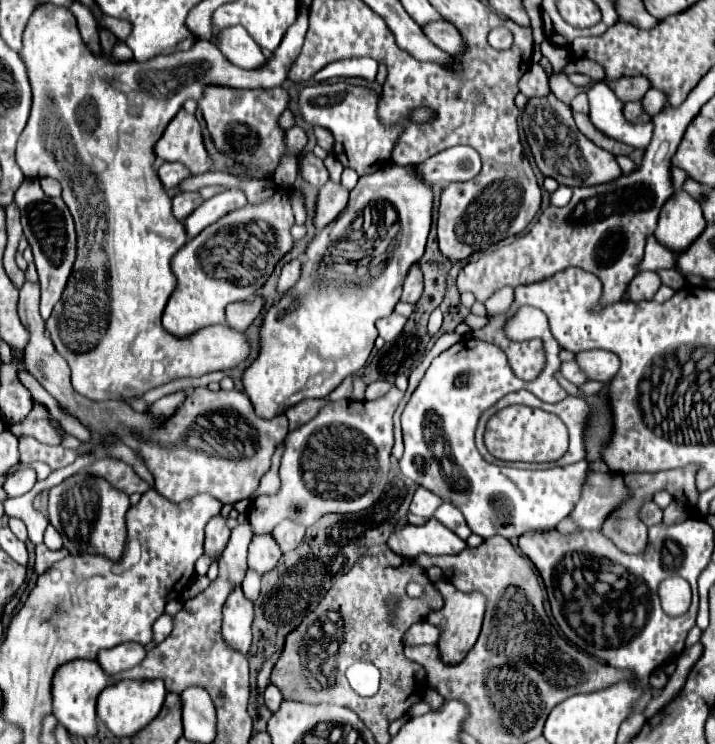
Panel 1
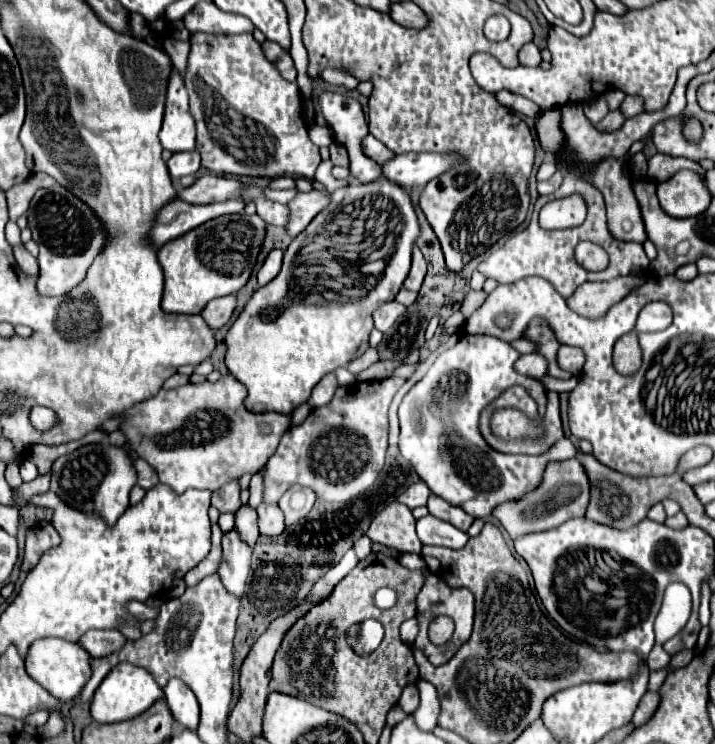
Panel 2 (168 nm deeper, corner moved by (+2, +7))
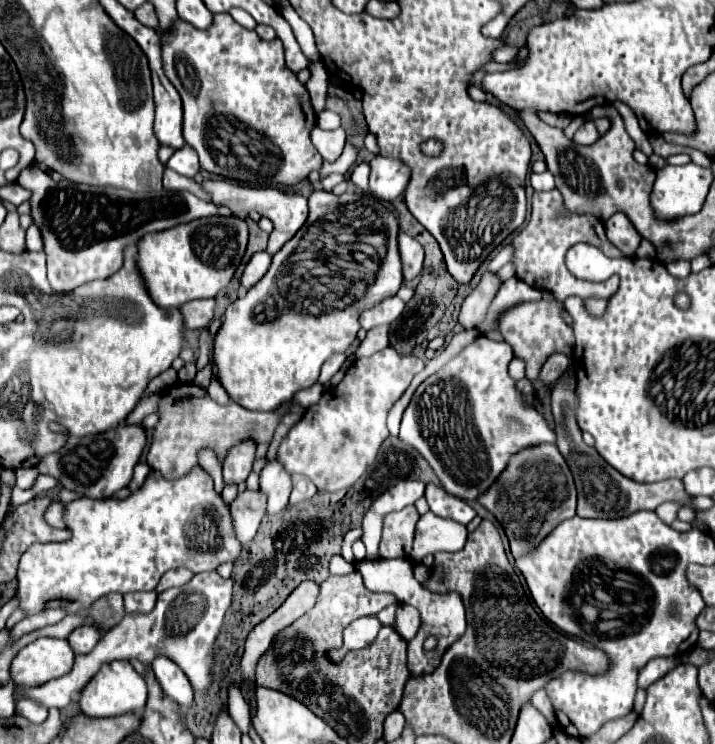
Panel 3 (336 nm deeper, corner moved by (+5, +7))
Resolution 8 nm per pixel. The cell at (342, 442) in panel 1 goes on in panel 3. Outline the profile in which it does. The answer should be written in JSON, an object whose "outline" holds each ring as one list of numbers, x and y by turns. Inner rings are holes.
{"outline":[[394,348,376,352,366,360,354,360,346,370,344,380,334,388,326,388,320,402,310,406,304,412,304,416,282,438,276,454,278,462,284,466,288,474,302,474,310,478,320,492,338,492,352,488,356,480,366,472,366,468,376,460,382,442,388,438,388,428,386,428,388,410,402,396,406,386,412,382,414,374,418,374,422,368,424,362,420,358,400,356,398,352,394,352]]}

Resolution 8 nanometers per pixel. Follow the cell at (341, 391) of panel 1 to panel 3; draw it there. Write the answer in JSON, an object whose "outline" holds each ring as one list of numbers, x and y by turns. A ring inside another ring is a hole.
{"outline":[[388,326,372,328,372,330,366,334,366,338,364,338,364,342,360,344,360,348,356,350,354,358,356,358,356,360,358,360,358,358,368,358,368,356,372,356,374,352,384,350,386,346,388,346]]}

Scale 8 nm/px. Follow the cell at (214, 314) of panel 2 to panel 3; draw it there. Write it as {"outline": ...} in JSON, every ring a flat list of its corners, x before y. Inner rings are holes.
{"outline":[[192,300,186,308,180,308,188,330,206,330,214,318,214,300]]}

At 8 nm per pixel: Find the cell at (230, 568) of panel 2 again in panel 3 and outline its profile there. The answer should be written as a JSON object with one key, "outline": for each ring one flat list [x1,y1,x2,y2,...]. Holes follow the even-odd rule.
{"outline":[[244,490,232,502,230,516,232,516,234,536,238,538,238,542,242,546,248,544,254,538,260,520,264,518,264,512,262,512,262,496,258,496,258,492]]}

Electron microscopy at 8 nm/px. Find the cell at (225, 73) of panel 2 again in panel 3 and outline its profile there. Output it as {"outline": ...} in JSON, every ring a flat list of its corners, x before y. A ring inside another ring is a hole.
{"outline":[[214,14,214,24,206,30,178,20,178,24,162,36,162,62,168,80,182,98,184,140,198,152,202,170,242,184,294,186,322,166,322,156,310,142,316,112,310,104,306,86,286,68,284,48,278,38,266,42,254,30,246,30,234,22,230,14]]}

